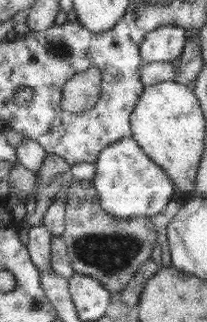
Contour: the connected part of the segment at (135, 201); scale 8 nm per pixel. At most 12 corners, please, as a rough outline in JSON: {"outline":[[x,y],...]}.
{"outline":[[132,137],[102,151],[93,179],[103,210],[150,217],[178,197]]}

